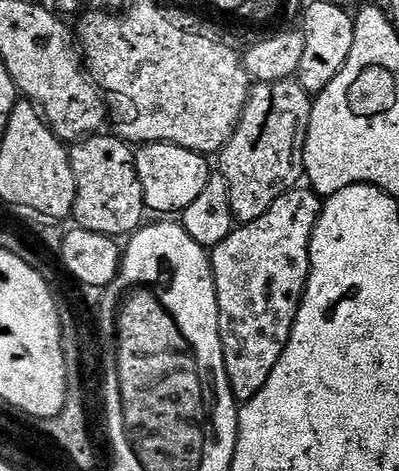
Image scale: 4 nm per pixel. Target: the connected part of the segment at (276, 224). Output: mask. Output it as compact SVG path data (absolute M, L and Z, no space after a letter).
M297 187L283 193L268 208L266 215L254 219L248 225L233 228L231 235L222 239L222 243L218 243L216 248L211 250L226 375L237 402L254 399L254 395L258 395L258 391L266 387L266 379L270 379L270 371L274 371L290 339L296 322L296 312L300 310L300 300L303 299L304 289L308 285L308 272L312 270L312 232L320 218L321 208L321 198L313 193L311 188Z

